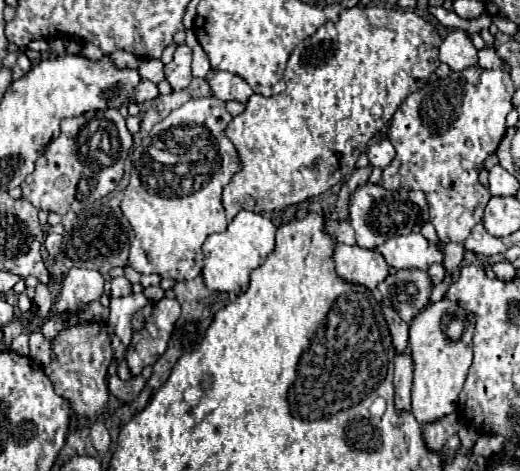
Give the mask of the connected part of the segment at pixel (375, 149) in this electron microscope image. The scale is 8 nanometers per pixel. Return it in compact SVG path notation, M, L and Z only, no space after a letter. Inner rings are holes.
M382 138L382 140L370 140L368 144L368 160L372 166L376 168L386 168L392 160L394 160L396 152L394 152L394 146L388 138Z

